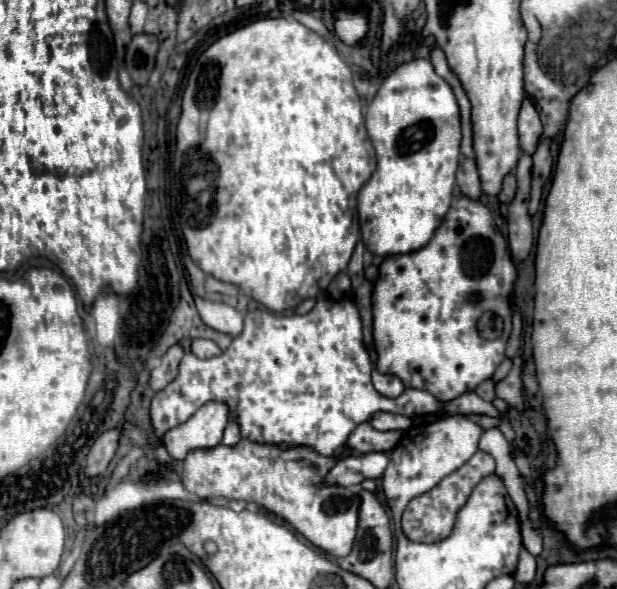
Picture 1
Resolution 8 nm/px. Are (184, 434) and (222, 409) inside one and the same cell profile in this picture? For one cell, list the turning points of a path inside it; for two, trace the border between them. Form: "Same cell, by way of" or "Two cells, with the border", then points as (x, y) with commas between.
Same cell, by way of (213, 407)

